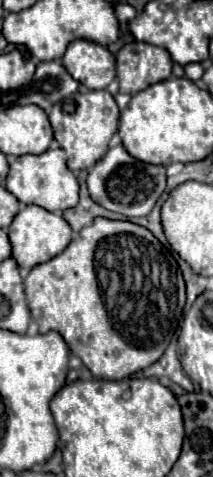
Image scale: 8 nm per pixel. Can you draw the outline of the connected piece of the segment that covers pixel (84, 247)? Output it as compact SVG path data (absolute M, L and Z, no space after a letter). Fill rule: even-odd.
M96 217L92 225L86 225L60 255L32 267L24 279L24 291L32 319L38 323L40 333L48 333L52 329L58 331L68 343L70 351L82 359L92 375L110 381L126 379L160 359L178 327L178 319L182 317L182 307L186 303L186 297L176 295L186 293L184 279L178 275L178 263L174 261L172 253L152 235L152 231L132 221L112 221L104 217ZM134 271L140 271L140 285L132 285Z

